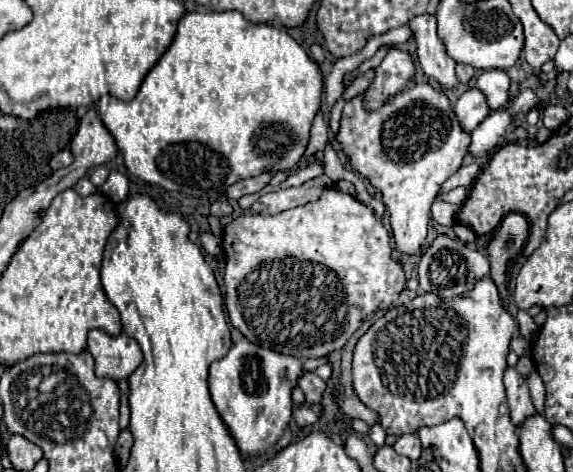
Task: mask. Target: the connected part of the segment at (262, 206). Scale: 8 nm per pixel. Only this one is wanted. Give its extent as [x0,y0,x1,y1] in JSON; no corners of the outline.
[251,174,333,214]

